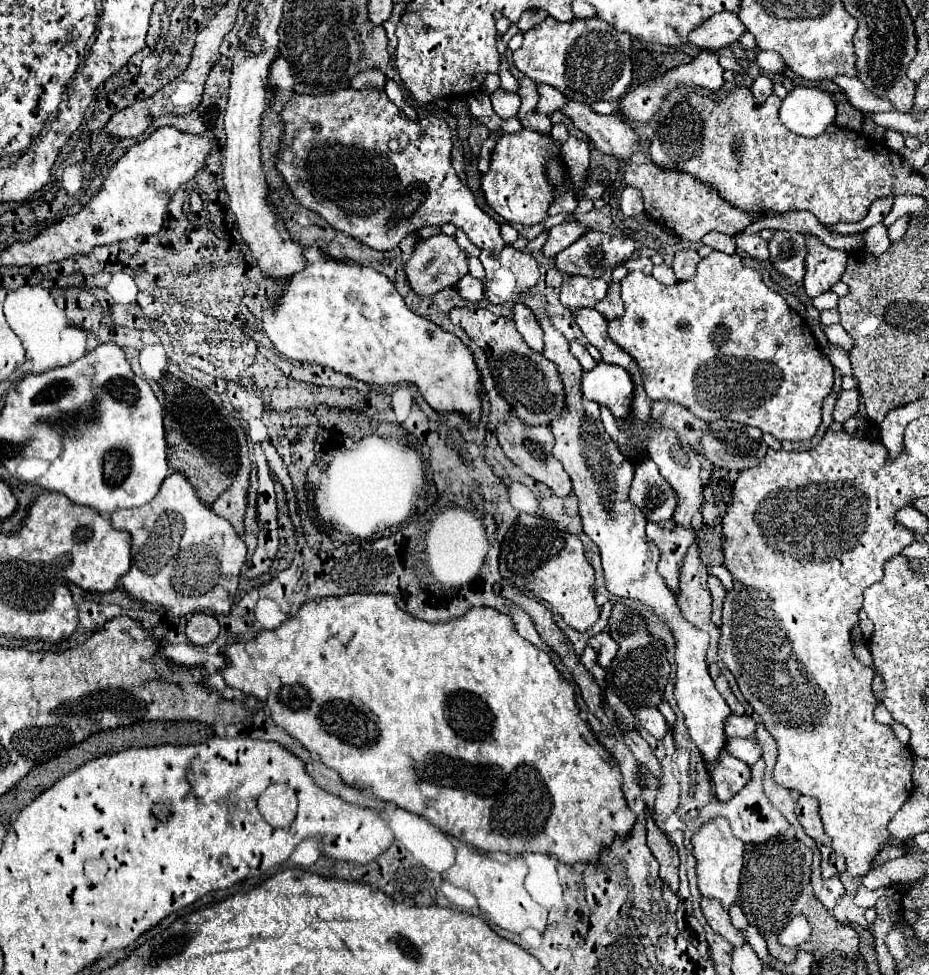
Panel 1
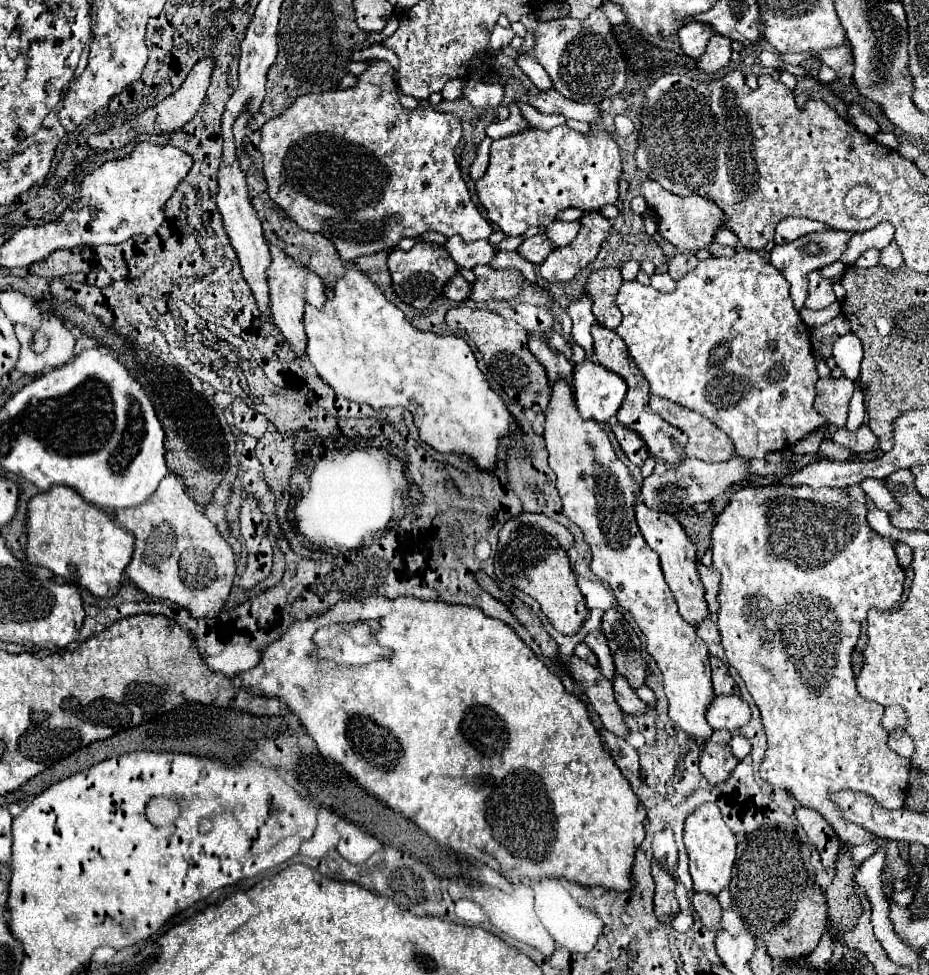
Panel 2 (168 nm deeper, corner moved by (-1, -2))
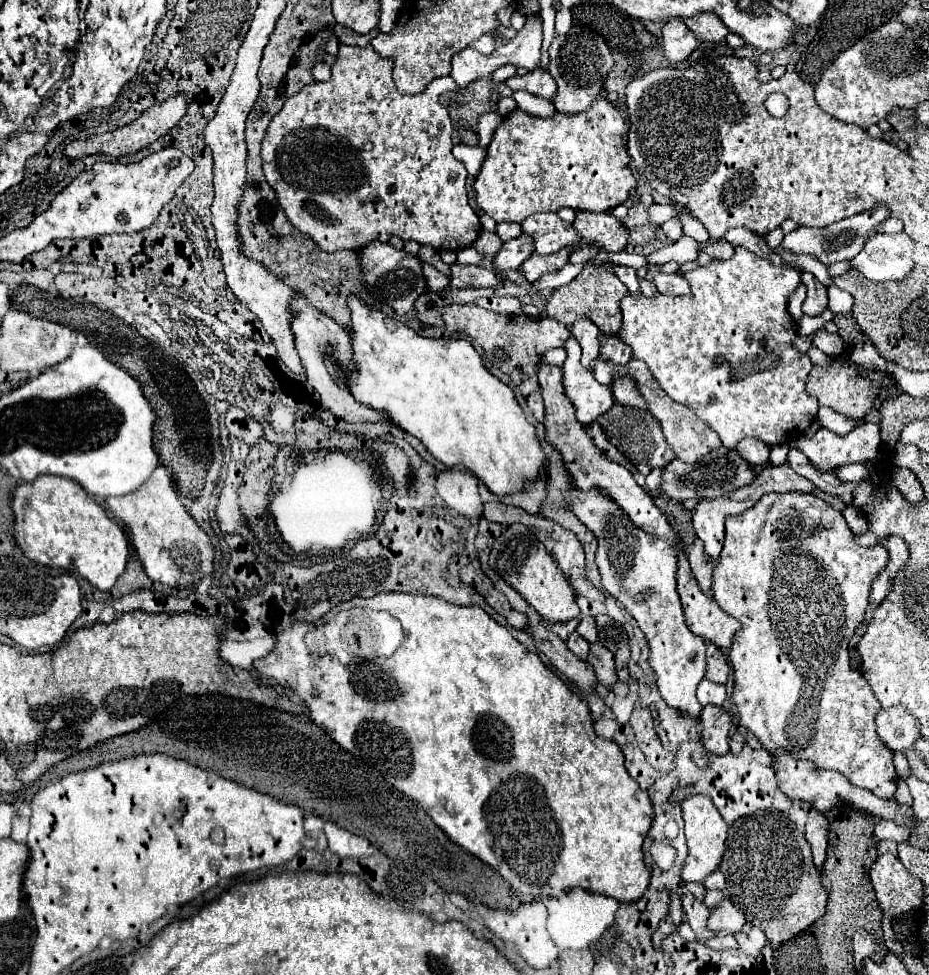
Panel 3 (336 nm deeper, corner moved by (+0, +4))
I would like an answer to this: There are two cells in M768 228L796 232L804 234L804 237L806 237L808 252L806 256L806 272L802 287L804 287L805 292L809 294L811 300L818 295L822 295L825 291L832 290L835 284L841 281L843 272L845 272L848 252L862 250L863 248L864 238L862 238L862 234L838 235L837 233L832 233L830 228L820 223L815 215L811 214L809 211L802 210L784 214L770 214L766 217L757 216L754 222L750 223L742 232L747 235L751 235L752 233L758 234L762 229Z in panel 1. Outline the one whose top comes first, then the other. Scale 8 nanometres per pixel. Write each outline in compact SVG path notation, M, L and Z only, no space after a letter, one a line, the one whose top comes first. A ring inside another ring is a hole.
M802 210L784 214L770 214L766 217L757 216L754 222L750 223L742 232L747 235L758 234L762 229L768 228L811 235L812 238L819 239L819 242L824 246L832 247L832 249L851 252L863 248L862 234L838 235L832 233L830 228L820 223L815 215Z
M811 235L804 237L808 252L802 287L812 300L825 291L832 290L835 284L841 281L847 265L848 251L824 246Z

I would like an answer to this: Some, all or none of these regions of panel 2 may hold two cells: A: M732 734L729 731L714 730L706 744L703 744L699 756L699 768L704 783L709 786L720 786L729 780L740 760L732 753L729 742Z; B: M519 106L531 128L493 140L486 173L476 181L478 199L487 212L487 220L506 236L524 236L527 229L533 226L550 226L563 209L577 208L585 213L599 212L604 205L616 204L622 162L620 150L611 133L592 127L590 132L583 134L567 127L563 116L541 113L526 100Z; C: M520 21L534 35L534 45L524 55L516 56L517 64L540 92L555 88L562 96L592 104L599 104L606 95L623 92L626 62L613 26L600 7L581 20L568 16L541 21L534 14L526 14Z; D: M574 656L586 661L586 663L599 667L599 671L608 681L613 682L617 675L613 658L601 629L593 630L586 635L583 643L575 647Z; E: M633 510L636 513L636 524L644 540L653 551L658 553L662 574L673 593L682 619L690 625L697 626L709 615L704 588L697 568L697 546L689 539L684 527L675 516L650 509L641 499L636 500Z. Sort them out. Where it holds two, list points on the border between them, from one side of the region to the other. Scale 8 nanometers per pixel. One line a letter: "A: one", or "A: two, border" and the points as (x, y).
A: one
B: two, border (564, 123), (547, 130), (531, 128)
C: two, border (524, 55), (533, 57), (539, 63), (551, 79), (554, 87)
D: two, border (583, 643), (597, 659), (597, 666)
E: one

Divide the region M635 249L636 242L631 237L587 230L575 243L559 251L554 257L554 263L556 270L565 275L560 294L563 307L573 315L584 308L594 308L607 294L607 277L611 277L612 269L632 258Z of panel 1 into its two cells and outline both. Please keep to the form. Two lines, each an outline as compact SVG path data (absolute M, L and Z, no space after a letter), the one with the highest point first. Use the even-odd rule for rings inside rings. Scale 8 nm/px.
M587 230L581 235L575 243L572 243L566 249L562 249L555 255L555 268L561 271L565 277L580 275L584 277L607 278L611 277L612 269L618 265L625 264L636 249L636 242L627 236L612 236L606 233L600 233Z
M572 275L564 278L560 300L573 315L584 308L594 308L607 294L607 278Z

